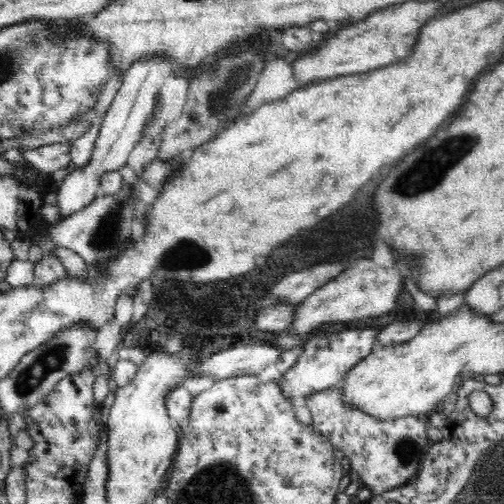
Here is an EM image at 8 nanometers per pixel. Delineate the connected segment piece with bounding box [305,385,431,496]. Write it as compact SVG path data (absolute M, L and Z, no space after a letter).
M339 385L309 394L305 405L313 418L311 428L342 450L352 470L360 476L362 487L368 488L374 496L402 487L416 476L425 449L431 444L426 433L427 421L420 420L416 415L384 421L362 409L346 407L342 403L342 387Z

